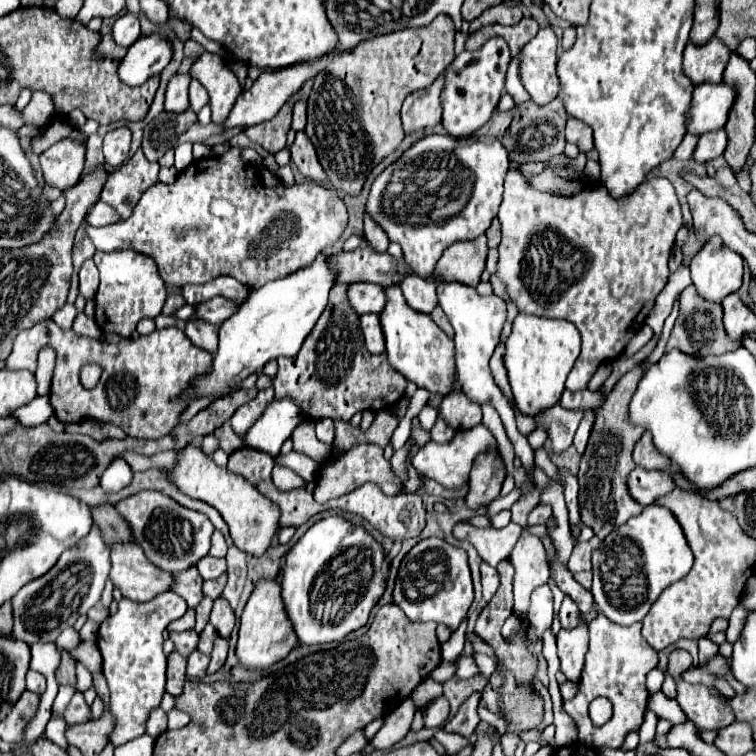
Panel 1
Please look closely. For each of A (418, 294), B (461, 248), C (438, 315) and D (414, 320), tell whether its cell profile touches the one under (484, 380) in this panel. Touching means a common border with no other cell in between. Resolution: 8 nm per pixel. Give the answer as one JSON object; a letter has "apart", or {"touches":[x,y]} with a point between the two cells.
{"A":{"touches":[436,294]},"B":{"touches":[457,282]},"C":{"touches":[448,319]},"D":{"touches":[454,360]}}

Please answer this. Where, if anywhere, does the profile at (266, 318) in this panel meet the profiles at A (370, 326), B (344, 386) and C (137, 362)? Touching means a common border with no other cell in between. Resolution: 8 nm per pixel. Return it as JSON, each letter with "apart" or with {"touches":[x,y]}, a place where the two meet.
{"A":"apart","B":{"touches":[312,328]},"C":{"touches":[197,377]}}

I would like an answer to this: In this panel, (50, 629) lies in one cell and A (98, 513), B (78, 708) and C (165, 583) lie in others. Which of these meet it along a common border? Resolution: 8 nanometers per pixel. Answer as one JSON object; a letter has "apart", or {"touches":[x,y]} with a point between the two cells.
{"A":{"touches":[101,534]},"B":"apart","C":{"touches":[110,561]}}

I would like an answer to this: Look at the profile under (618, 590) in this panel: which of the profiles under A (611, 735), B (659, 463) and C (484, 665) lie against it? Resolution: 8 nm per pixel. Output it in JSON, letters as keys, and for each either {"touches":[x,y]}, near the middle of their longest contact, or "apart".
{"A":{"touches":[620,624]},"B":"apart","C":"apart"}

